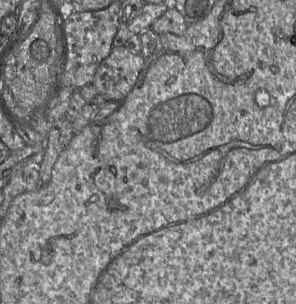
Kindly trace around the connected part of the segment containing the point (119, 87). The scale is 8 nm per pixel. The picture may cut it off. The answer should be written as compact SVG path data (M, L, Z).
M125 46L113 47L98 66L92 85L107 101L122 102L137 82L144 63L141 54L134 54Z

